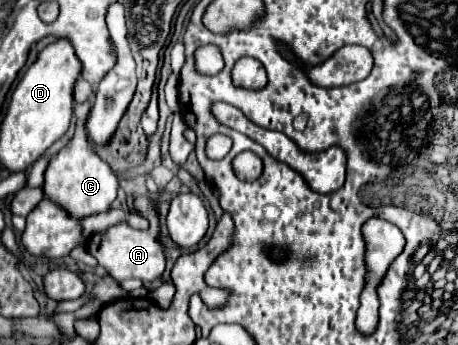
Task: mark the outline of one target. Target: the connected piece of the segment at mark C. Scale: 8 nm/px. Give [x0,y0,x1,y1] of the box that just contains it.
[43,98,119,220]

